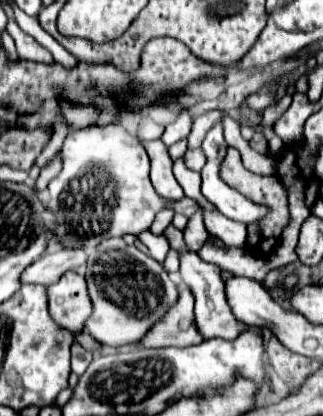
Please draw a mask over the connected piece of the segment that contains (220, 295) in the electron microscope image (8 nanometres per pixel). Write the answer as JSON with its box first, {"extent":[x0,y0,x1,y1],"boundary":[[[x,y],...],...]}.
{"extent":[164,225,246,339],"boundary":[[[168,225],[164,231],[164,237],[168,239],[170,247],[174,251],[180,251],[180,277],[182,281],[190,287],[190,291],[194,293],[196,299],[196,327],[198,333],[202,335],[202,339],[212,339],[212,337],[222,337],[222,339],[234,339],[238,335],[242,335],[242,331],[246,331],[246,323],[238,323],[238,319],[234,319],[234,313],[228,307],[226,301],[226,293],[224,293],[224,285],[220,279],[220,267],[212,265],[212,263],[204,263],[196,253],[186,251],[186,243],[184,243],[184,233],[178,231],[174,225]]]}

